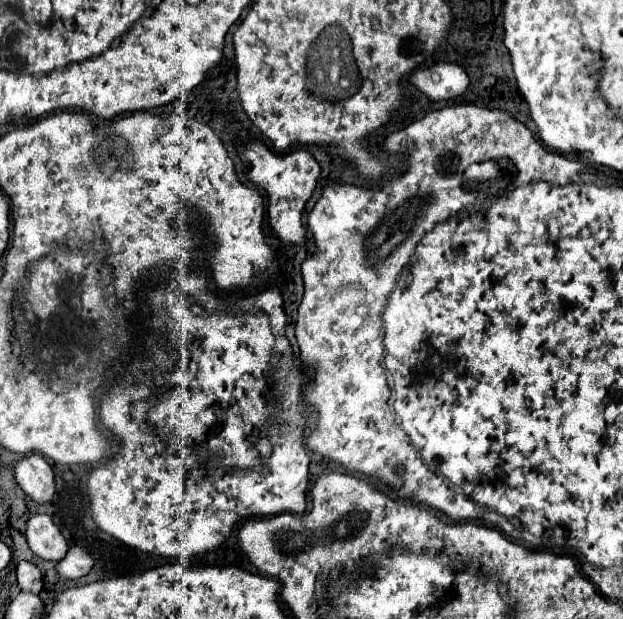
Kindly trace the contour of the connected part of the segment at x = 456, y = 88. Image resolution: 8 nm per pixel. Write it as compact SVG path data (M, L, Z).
M436 63L416 71L410 77L410 83L430 101L448 101L460 97L468 89L470 77L466 69L456 63Z

